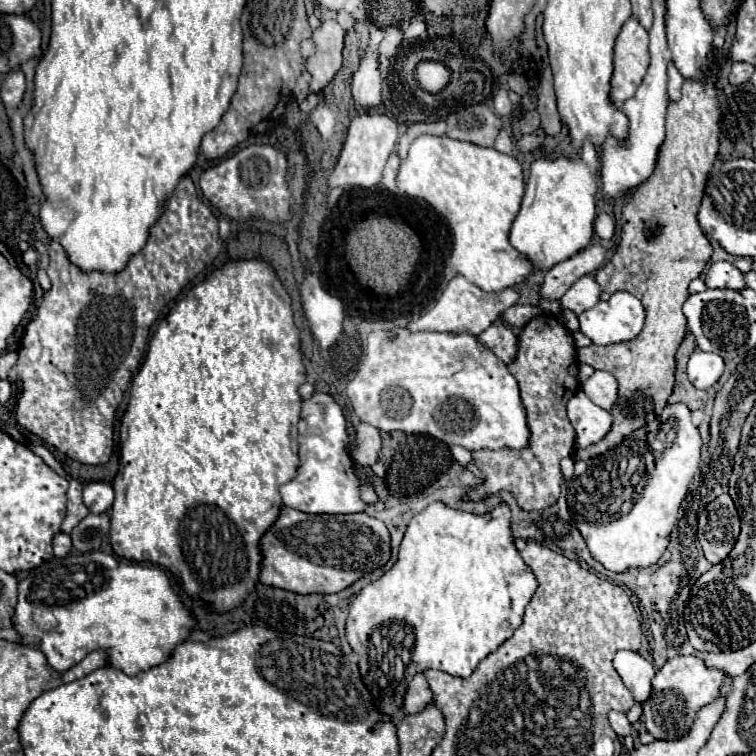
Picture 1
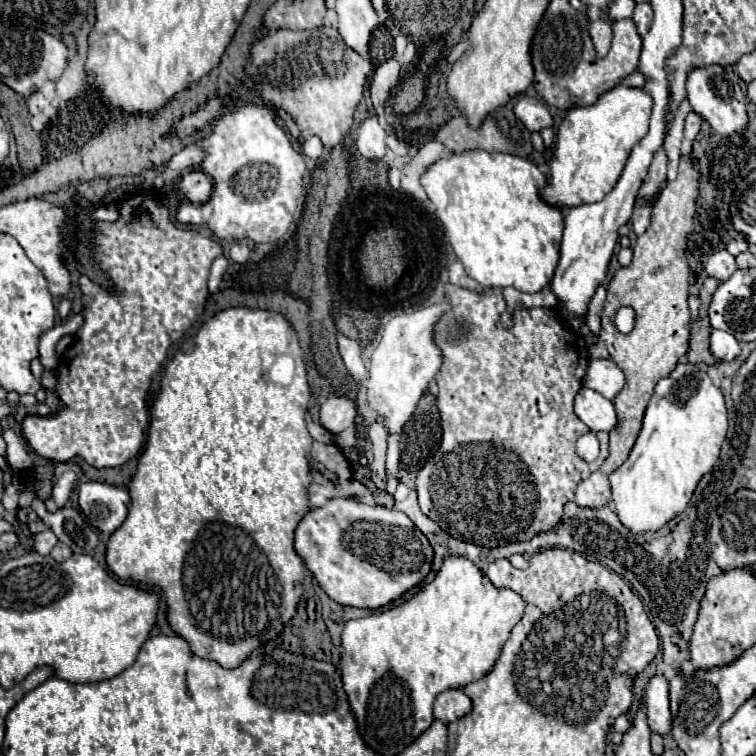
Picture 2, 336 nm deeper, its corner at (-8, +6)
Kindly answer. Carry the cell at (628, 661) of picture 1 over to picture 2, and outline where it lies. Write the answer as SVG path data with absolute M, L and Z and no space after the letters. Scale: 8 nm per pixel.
M653 676L645 688L647 700L647 718L649 728L655 734L671 732L671 712L669 712L669 682L665 676Z

